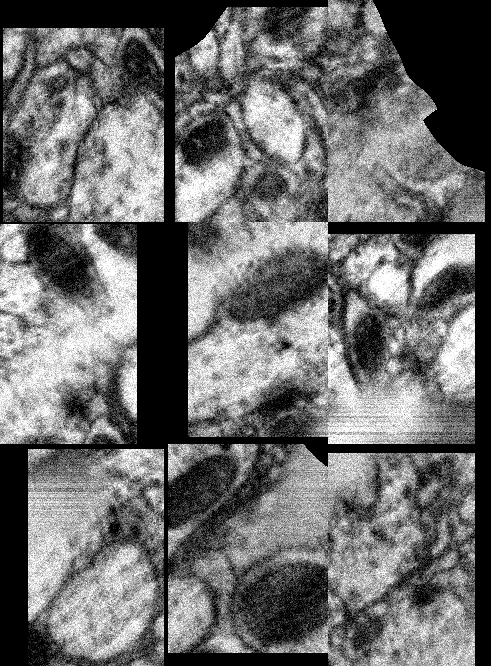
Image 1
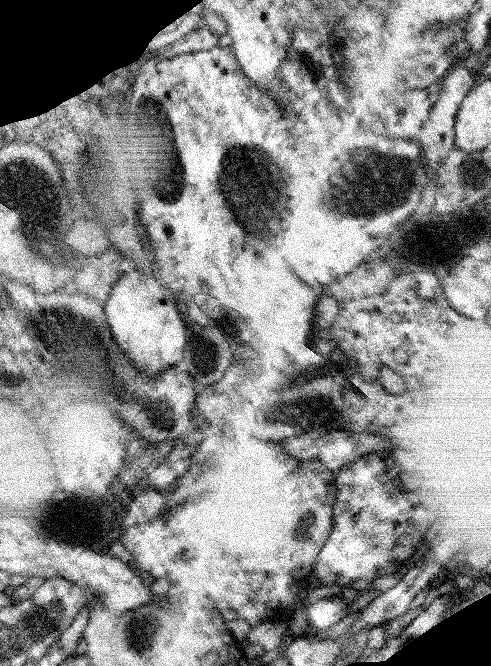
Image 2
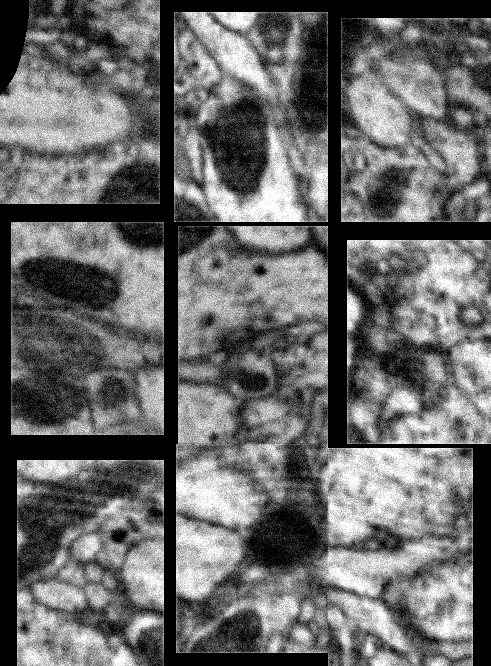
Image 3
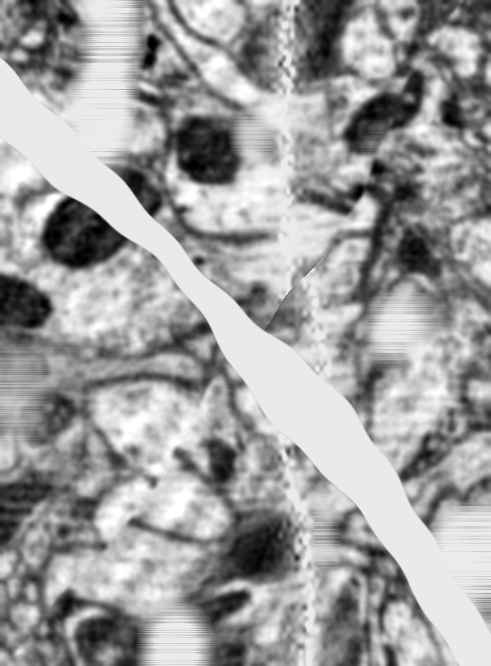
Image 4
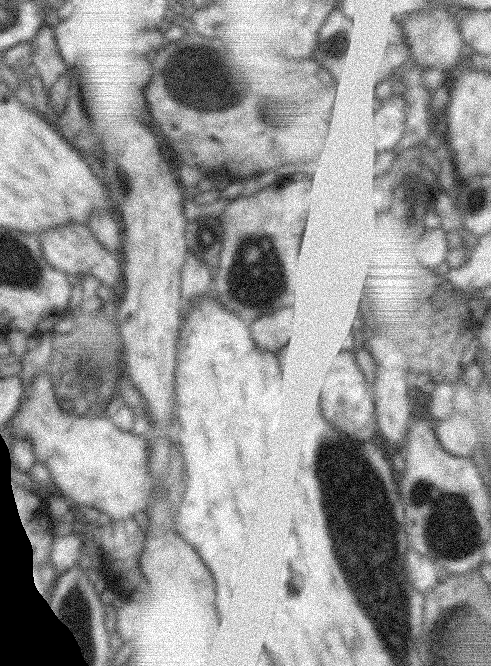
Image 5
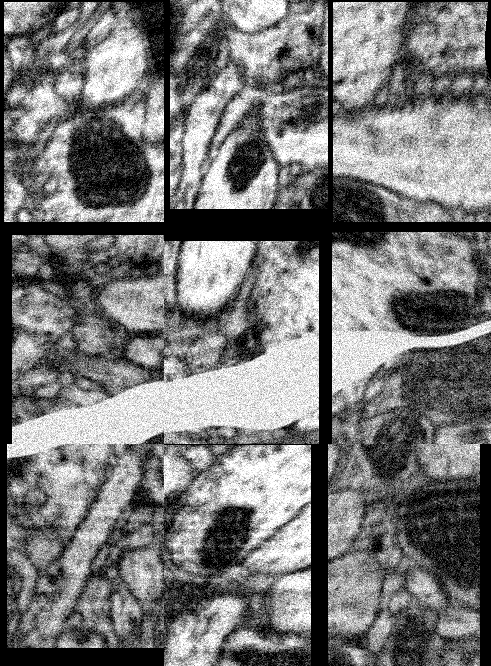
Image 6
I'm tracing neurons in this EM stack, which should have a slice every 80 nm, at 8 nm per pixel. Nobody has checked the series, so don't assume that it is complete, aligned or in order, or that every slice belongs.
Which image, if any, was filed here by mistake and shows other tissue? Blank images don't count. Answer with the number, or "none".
5

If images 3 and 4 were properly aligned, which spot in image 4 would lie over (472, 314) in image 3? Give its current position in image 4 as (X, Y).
(472, 198)

